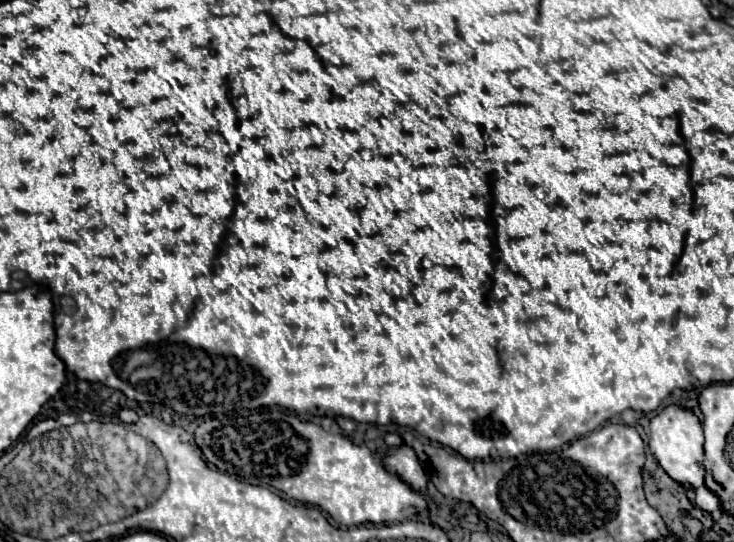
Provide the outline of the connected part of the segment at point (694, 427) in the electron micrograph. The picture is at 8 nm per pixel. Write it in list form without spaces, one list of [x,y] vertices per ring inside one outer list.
[[[667,406],[657,416],[651,418],[651,434],[649,434],[649,448],[659,460],[661,468],[677,482],[691,484],[699,488],[705,478],[703,470],[703,426],[693,414],[693,410],[685,410],[681,406]]]

